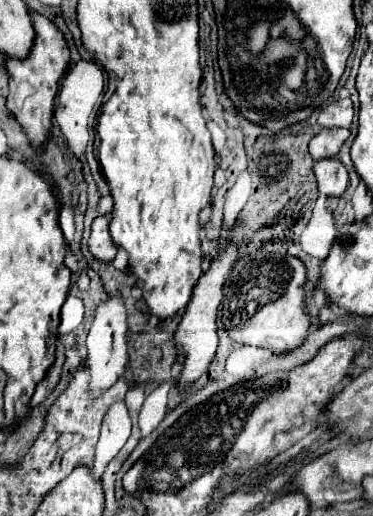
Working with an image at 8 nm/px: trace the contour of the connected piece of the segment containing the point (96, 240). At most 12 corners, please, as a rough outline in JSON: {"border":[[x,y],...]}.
{"border":[[111,215],[97,217],[91,227],[89,251],[113,261],[117,245],[109,233]]}

